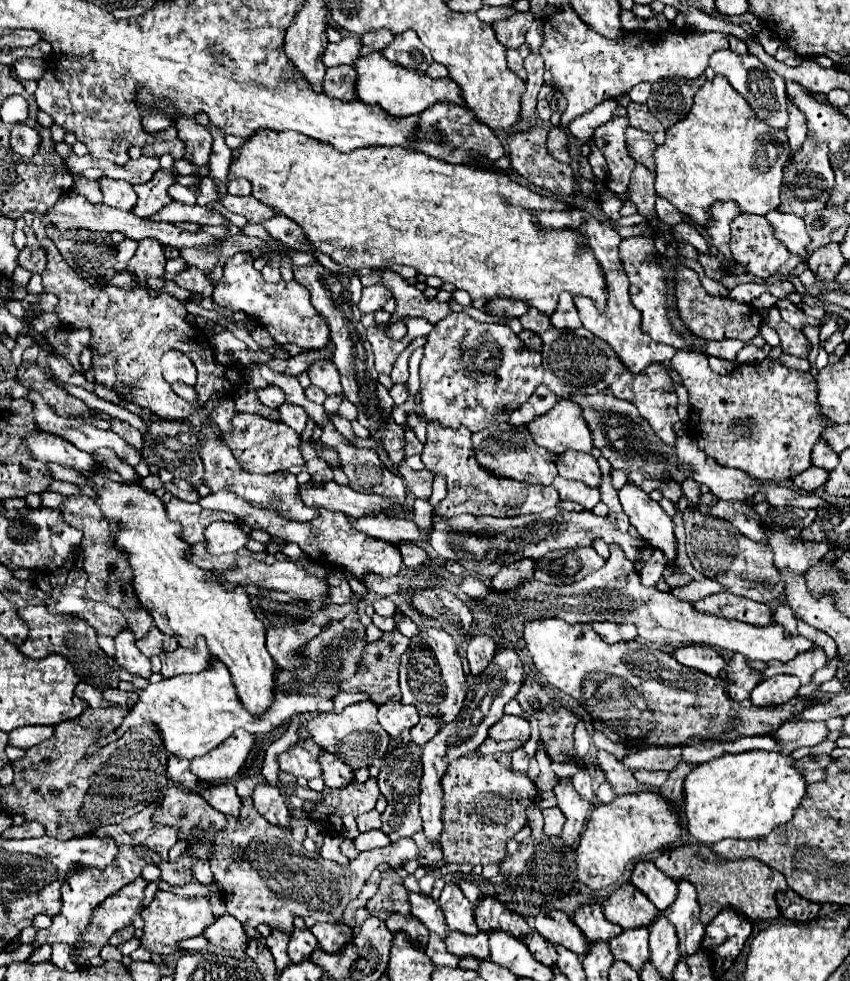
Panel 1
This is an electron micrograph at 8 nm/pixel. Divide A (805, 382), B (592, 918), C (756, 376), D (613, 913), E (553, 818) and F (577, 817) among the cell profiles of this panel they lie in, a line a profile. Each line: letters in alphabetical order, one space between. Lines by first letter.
A C
B
D
E
F

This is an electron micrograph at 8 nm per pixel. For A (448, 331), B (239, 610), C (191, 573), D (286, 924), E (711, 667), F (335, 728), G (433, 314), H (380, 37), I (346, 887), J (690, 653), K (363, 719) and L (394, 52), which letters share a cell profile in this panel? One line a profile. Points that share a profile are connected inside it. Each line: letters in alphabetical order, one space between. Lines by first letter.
A
B C
D I
E J
F K
G
H
L

